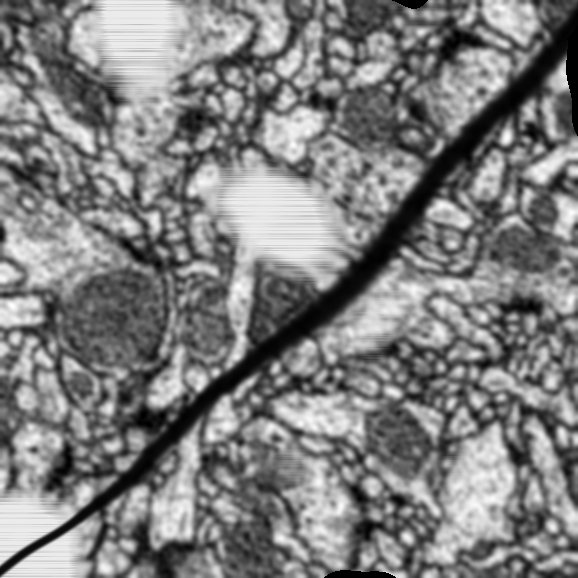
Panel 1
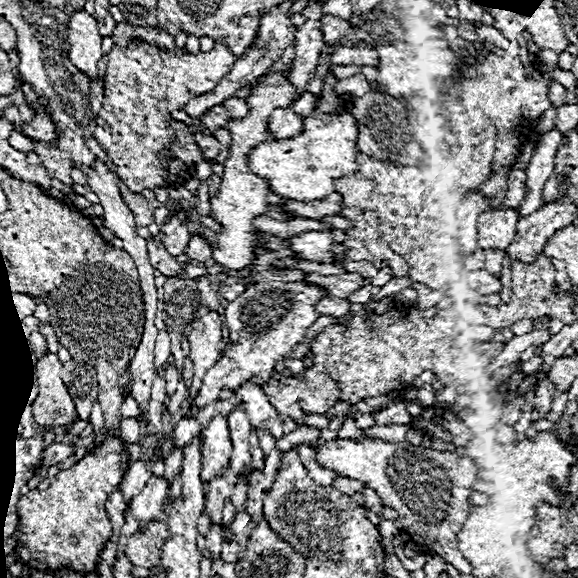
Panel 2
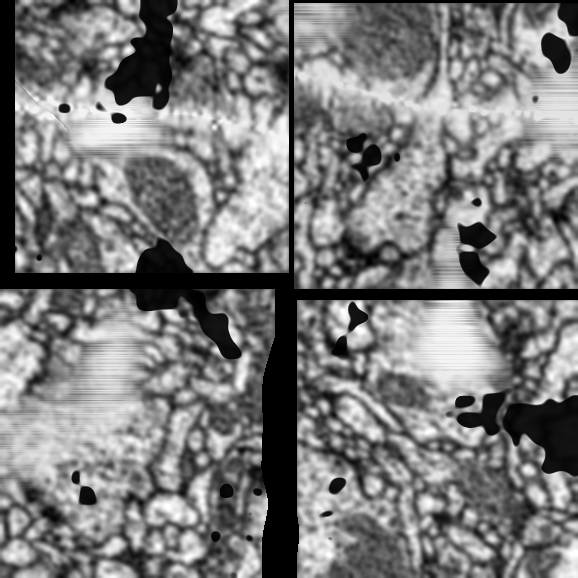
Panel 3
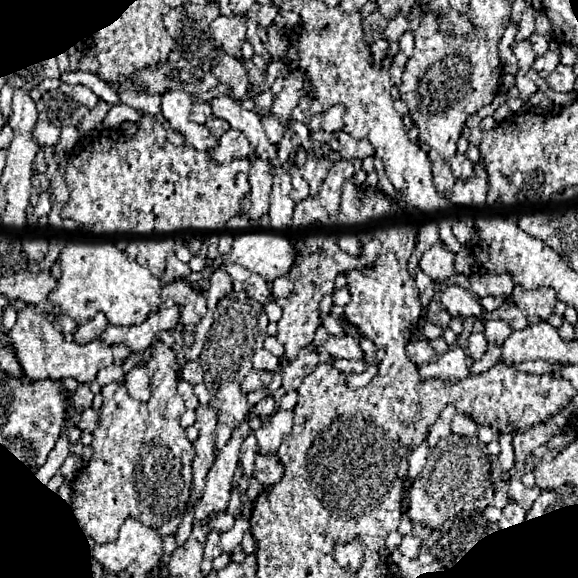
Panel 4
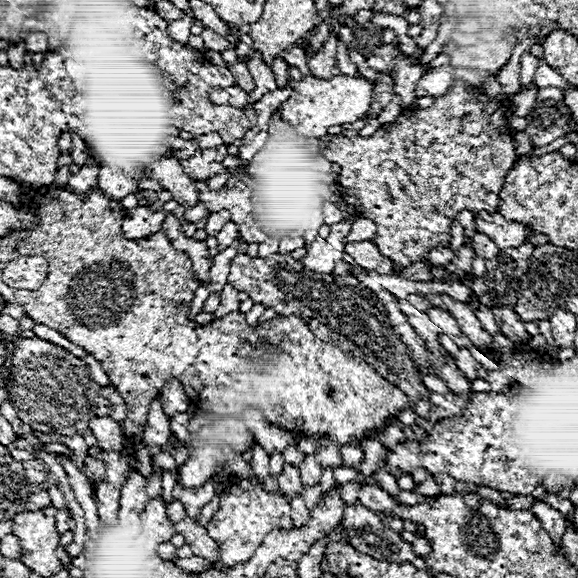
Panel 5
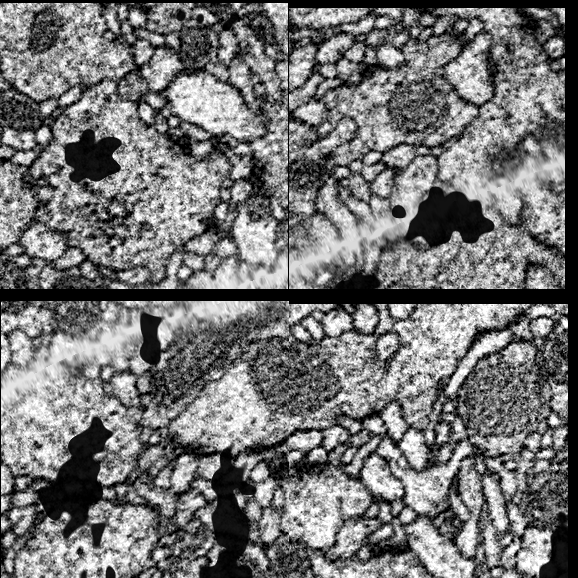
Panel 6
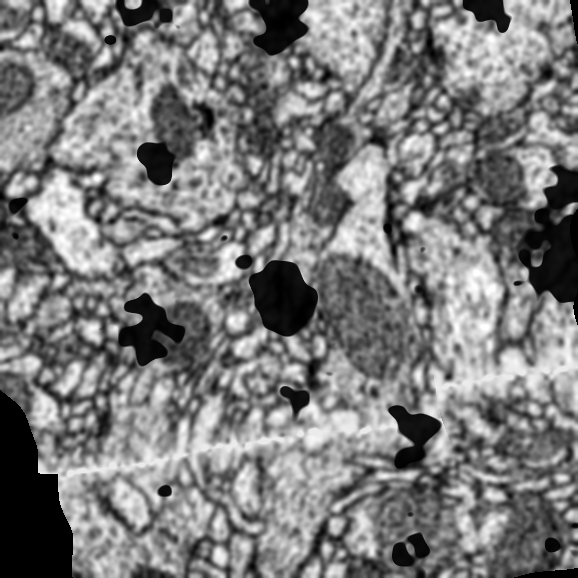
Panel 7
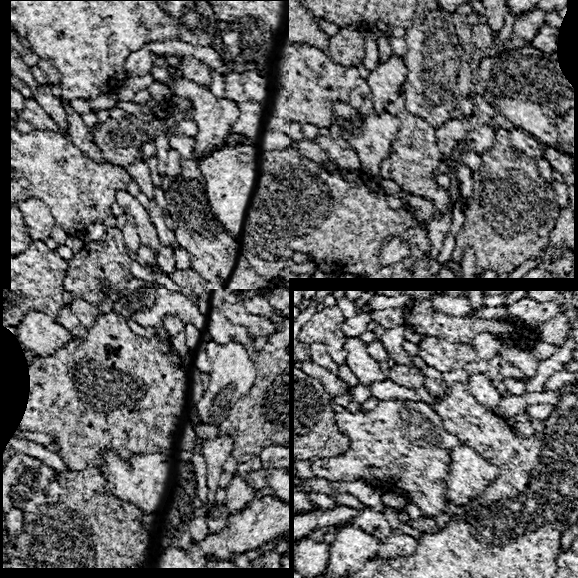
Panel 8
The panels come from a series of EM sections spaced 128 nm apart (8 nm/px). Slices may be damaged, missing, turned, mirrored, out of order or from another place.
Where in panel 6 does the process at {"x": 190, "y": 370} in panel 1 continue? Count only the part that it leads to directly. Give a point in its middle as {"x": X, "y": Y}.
{"x": 394, "y": 424}

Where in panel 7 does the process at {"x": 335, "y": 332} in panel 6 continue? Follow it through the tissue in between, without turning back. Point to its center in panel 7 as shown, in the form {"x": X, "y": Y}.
{"x": 320, "y": 341}

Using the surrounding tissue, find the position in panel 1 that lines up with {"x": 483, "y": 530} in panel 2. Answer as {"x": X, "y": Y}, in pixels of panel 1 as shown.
{"x": 467, "y": 488}

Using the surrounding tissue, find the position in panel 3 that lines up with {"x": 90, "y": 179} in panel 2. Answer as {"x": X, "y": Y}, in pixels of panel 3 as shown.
{"x": 352, "y": 431}

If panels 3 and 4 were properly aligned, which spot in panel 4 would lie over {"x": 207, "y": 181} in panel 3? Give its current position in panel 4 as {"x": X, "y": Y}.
{"x": 412, "y": 60}

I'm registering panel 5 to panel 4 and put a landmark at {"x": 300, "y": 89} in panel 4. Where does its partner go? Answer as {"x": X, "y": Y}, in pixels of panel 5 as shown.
{"x": 518, "y": 391}

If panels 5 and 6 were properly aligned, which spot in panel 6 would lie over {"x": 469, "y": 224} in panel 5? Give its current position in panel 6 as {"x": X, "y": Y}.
{"x": 92, "y": 241}

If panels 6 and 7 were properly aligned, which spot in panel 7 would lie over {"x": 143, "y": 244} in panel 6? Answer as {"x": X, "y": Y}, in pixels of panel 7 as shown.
{"x": 231, "y": 161}

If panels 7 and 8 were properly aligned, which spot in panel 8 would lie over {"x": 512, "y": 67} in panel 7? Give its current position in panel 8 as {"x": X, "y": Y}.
{"x": 115, "y": 19}

